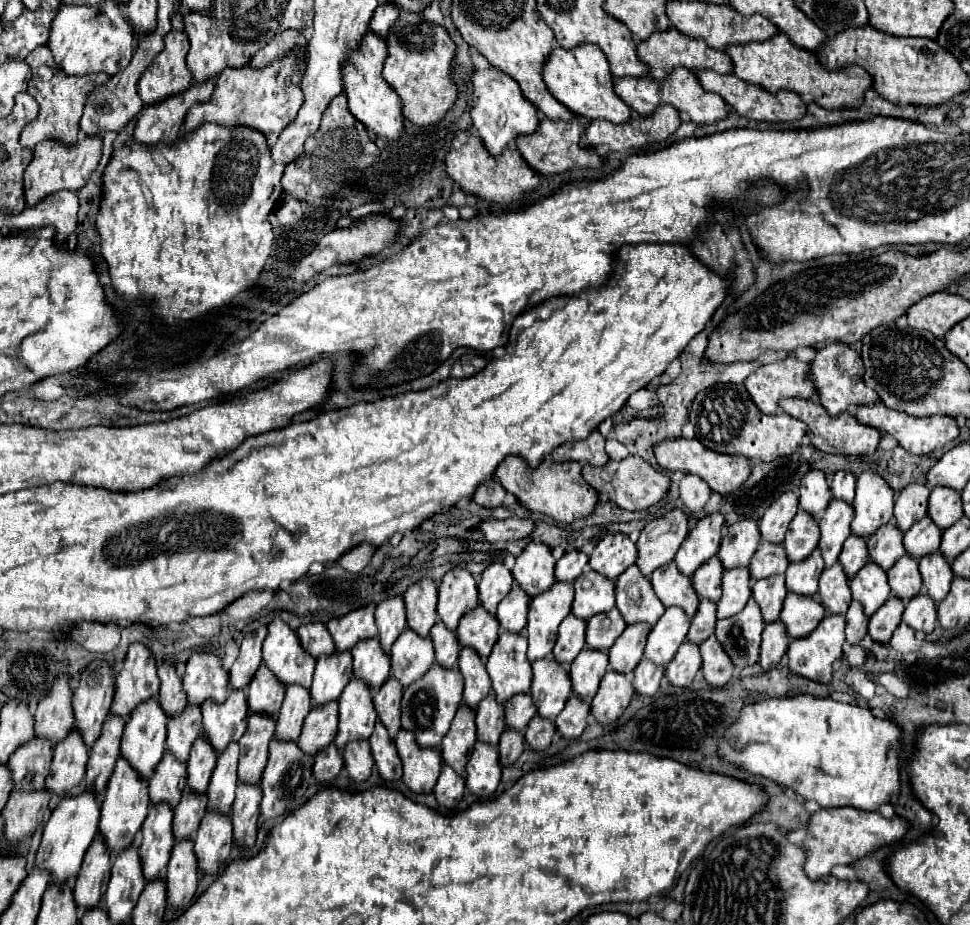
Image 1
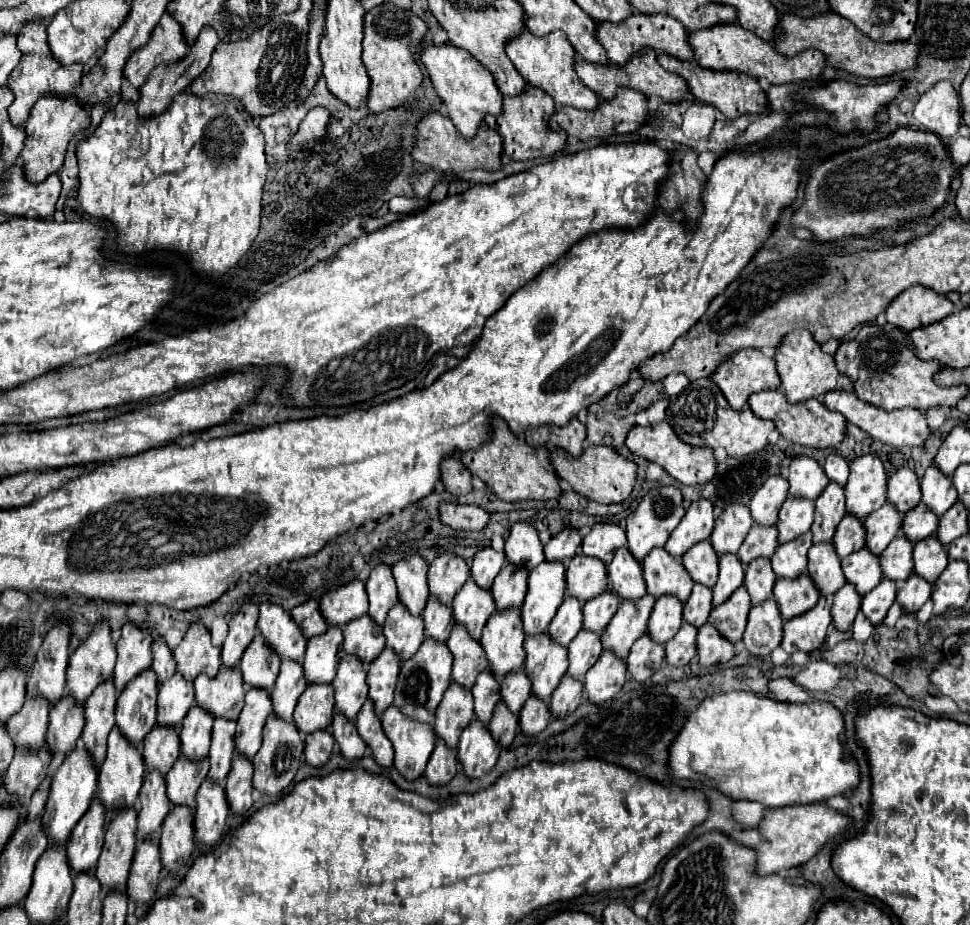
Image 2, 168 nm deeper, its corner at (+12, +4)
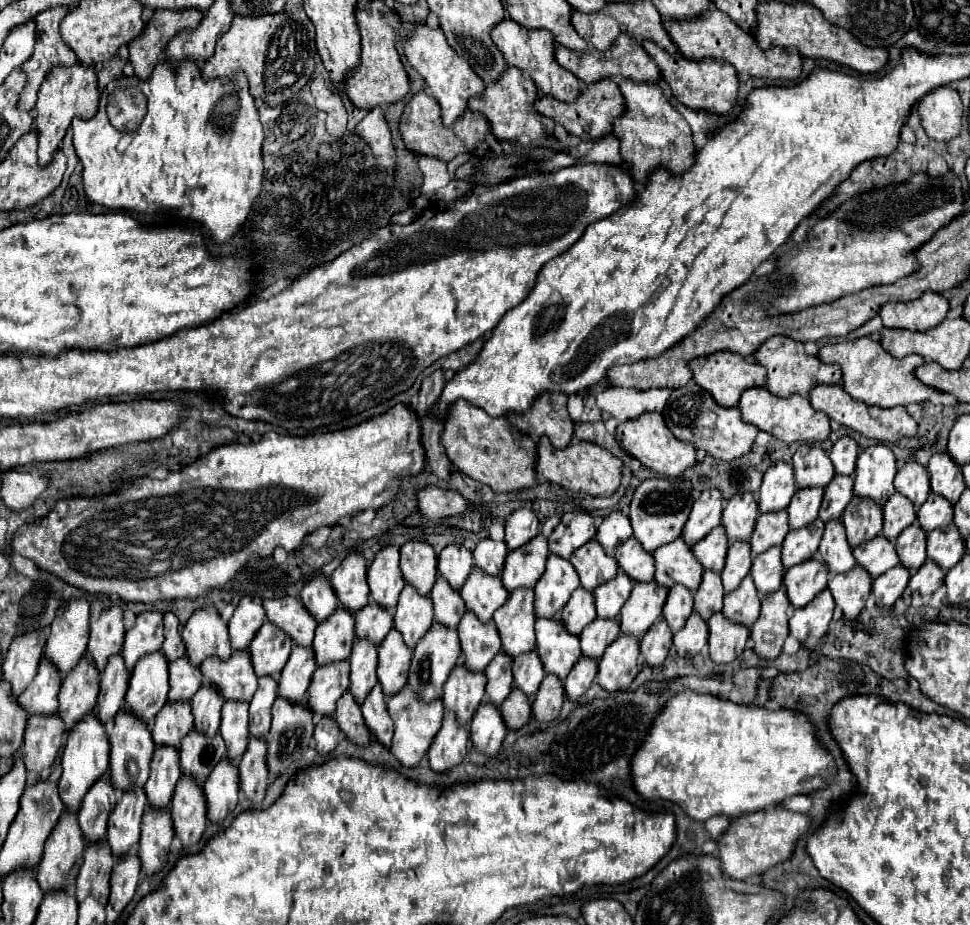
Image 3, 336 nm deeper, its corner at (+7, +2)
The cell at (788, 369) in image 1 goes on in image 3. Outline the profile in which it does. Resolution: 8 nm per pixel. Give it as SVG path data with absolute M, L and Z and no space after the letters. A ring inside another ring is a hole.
M715 352L709 356L695 358L689 362L689 370L693 372L695 384L699 384L703 390L707 390L719 406L727 406L727 408L737 406L743 390L753 388L753 386L765 386L765 382L767 382L763 366L759 366L757 362L743 360L739 354L733 354L733 352Z

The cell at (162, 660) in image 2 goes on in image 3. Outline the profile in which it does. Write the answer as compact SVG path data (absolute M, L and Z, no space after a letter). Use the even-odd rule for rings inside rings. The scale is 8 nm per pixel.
M165 612L165 642L161 652L167 656L167 660L177 660L185 656L185 646L181 640L181 622L173 612Z

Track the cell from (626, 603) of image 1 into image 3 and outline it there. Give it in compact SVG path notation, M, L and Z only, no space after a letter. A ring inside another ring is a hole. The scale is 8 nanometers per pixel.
M633 536L617 548L615 558L621 570L633 580L639 580L639 582L653 580L653 566L655 566L653 554L643 550L643 546L639 546L639 542Z

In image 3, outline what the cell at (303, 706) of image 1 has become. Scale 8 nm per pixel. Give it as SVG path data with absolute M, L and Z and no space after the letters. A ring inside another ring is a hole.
M293 646L291 656L279 676L279 696L291 702L307 700L307 688L315 668L315 654L311 646Z

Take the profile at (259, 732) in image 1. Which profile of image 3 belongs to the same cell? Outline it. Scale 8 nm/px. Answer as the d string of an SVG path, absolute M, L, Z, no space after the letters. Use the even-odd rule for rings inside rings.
M259 678L259 688L249 706L249 734L263 736L271 726L271 706L277 698L277 680Z

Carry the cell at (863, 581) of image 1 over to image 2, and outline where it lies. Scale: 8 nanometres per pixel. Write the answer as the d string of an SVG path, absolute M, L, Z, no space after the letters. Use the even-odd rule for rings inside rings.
M866 548L850 554L842 560L842 572L850 584L856 586L856 592L860 596L868 594L872 588L876 588L882 580L882 570L878 556L870 554Z

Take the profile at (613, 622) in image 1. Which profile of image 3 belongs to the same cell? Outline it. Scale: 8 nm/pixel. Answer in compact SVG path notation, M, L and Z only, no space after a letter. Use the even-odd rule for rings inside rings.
M619 570L611 582L605 582L603 586L599 586L593 592L597 616L615 618L619 614L621 606L627 602L631 588L633 588L633 582L631 582L631 578L627 578L627 574L623 574L623 570Z

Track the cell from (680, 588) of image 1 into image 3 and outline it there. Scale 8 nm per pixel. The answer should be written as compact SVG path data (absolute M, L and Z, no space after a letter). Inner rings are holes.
M677 538L671 544L665 544L653 552L655 556L655 580L667 588L683 584L689 590L697 590L703 576L703 566L691 554L691 546Z

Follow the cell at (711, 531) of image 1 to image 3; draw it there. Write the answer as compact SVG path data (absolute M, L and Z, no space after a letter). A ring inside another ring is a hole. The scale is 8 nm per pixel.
M705 490L701 496L695 500L689 520L683 528L683 540L693 546L705 534L709 534L715 526L721 524L721 510L723 510L723 496L719 490Z

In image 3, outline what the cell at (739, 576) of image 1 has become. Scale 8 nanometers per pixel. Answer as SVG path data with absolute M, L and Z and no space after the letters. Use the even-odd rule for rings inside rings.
M731 542L729 552L727 552L727 564L721 572L725 592L729 594L729 592L737 590L737 586L749 574L749 570L751 570L751 544L749 542Z

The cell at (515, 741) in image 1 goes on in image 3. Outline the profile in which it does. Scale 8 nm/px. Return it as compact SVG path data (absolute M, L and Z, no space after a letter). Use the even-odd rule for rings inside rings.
M513 686L511 694L503 700L503 704L499 706L505 726L509 730L517 730L523 724L527 724L527 720L531 718L531 704L529 704L529 696L525 696L517 686Z

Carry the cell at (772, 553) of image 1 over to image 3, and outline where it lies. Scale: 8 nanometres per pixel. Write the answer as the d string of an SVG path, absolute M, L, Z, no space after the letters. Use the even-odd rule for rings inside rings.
M779 510L775 514L761 514L749 540L753 556L769 550L771 546L779 546L785 540L787 532L789 532L787 510Z

